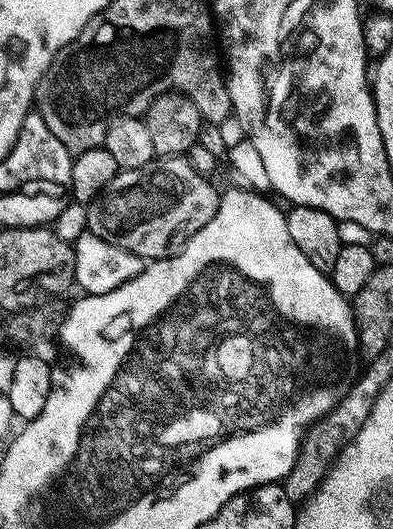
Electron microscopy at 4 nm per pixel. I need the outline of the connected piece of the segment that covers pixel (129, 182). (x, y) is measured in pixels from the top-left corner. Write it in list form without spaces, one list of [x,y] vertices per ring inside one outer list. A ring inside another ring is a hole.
[[[180,155],[155,157],[140,169],[119,170],[100,198],[89,204],[88,231],[138,259],[168,259],[216,217],[220,191],[209,182],[189,158]]]

